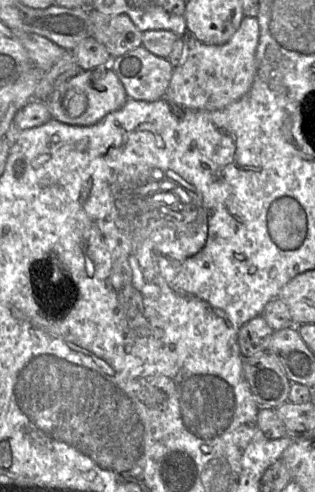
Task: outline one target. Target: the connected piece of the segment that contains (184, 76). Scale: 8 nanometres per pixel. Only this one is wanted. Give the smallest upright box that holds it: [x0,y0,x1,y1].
[165,16,260,111]

